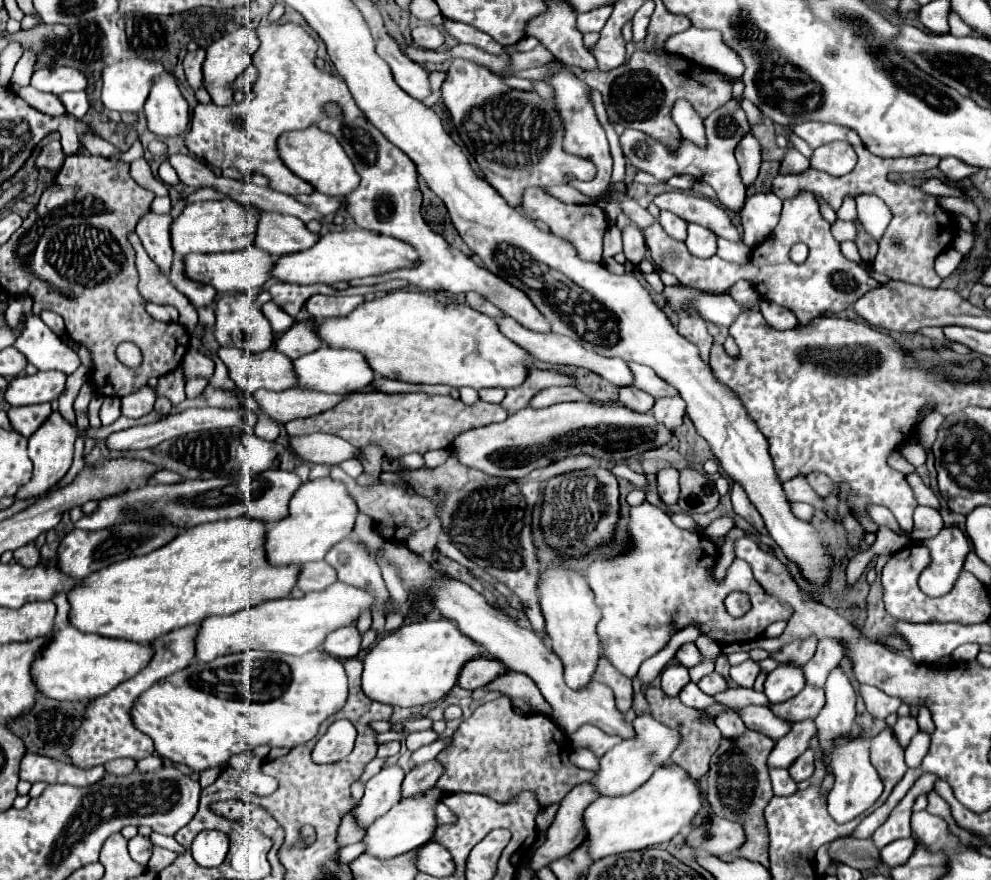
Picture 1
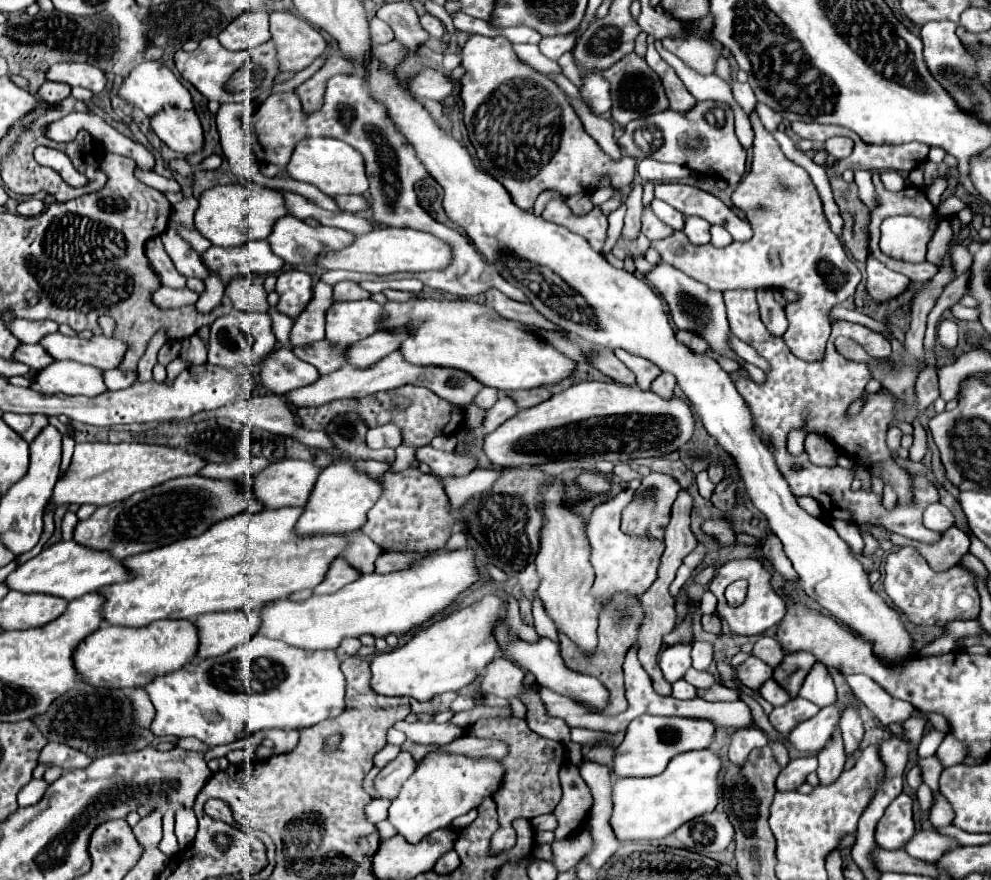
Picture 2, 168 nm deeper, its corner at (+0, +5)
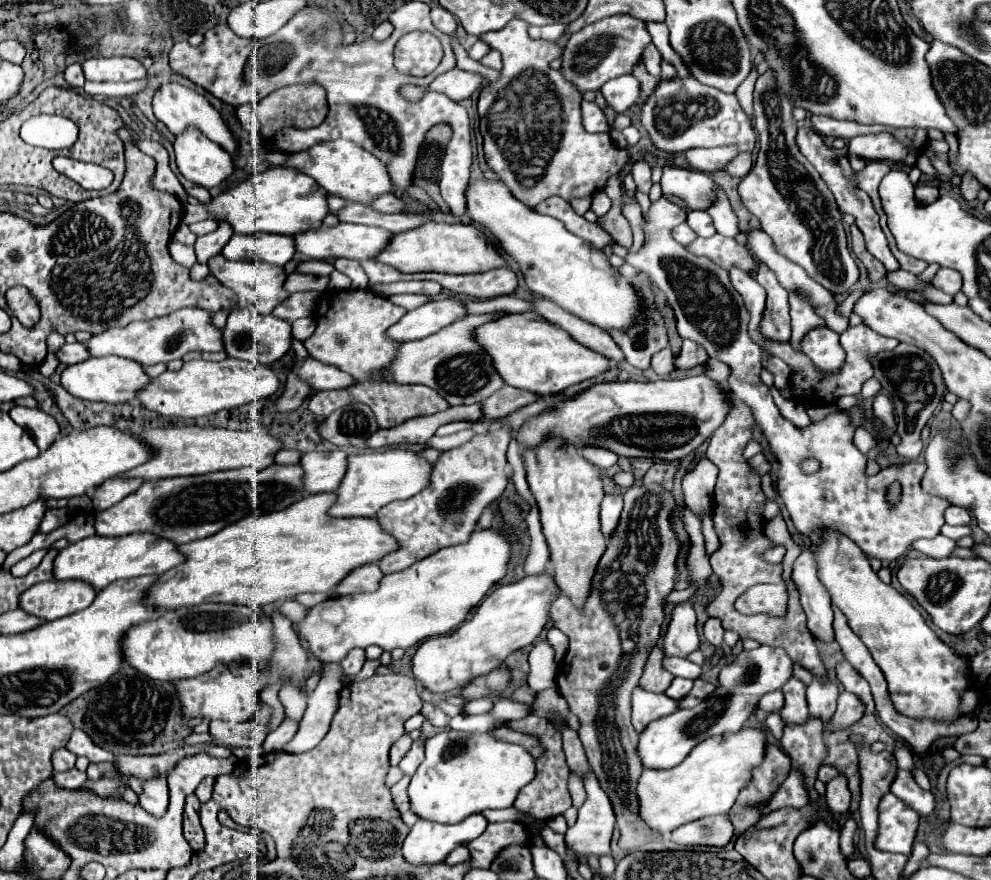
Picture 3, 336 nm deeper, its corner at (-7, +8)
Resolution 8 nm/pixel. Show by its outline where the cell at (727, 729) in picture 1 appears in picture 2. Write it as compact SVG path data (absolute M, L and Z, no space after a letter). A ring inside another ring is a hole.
M739 727L733 733L729 733L729 759L733 763L743 763L751 749L765 747L767 737L757 727Z

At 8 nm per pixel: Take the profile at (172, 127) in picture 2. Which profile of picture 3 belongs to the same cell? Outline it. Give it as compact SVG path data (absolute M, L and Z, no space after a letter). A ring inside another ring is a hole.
M184 132L184 136L178 136L174 152L180 174L206 190L222 184L234 172L228 152L198 132Z

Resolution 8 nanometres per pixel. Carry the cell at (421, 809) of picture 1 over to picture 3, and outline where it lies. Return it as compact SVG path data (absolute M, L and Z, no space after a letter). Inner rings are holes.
M444 730L426 740L426 760L418 766L410 782L410 802L412 810L424 820L436 820L442 824L456 824L468 818L470 814L482 812L486 808L510 808L522 786L532 782L536 776L536 764L530 752L518 744L502 742L488 732L456 732Z

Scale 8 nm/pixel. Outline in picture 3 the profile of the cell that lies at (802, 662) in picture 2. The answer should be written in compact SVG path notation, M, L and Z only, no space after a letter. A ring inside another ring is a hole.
M792 678L782 688L786 704L780 710L784 724L804 724L808 720L808 704L806 704L806 684Z

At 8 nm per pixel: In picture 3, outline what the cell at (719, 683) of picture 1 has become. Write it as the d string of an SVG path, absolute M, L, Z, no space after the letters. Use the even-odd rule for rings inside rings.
M664 656L664 668L674 674L674 676L680 676L680 678L690 678L690 680L696 680L700 676L700 666L686 660L686 658L674 658L674 656Z

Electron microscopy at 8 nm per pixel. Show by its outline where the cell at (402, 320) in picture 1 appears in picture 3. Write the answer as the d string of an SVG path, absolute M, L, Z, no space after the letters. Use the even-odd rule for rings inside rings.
M534 312L506 314L494 322L488 322L476 330L476 338L494 358L496 370L506 384L534 392L536 396L560 394L568 386L596 378L610 370L610 360L606 356L576 342L566 330Z

